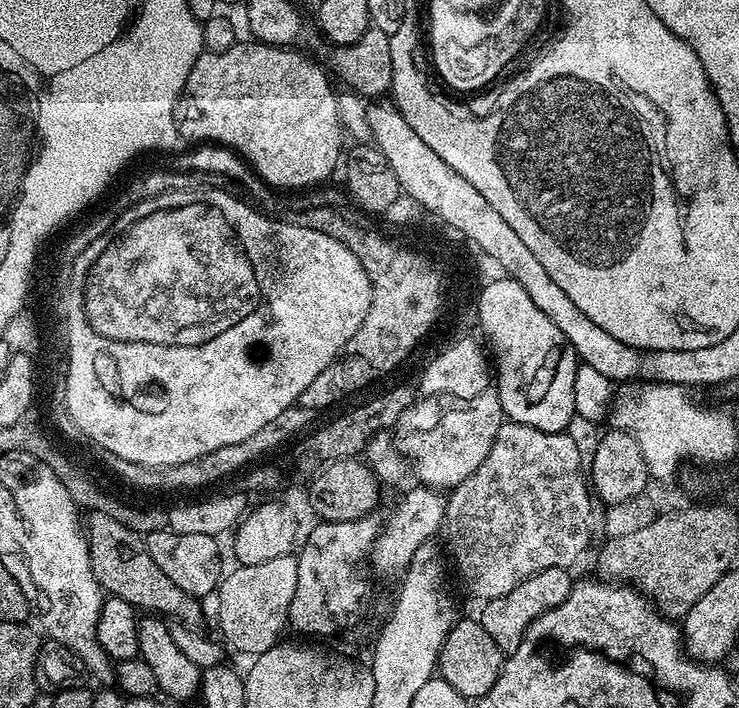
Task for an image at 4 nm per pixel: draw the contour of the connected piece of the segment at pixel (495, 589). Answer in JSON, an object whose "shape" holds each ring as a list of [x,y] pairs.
{"shape":[[[505,422],[482,466],[478,466],[466,482],[447,493],[444,506],[446,532],[448,528],[447,551],[465,586],[480,602],[510,594],[514,586],[542,570],[568,568],[587,550],[592,540],[594,496],[586,479],[585,465],[583,468],[580,463],[582,457],[578,446],[574,446],[574,438],[570,438],[567,431],[547,432],[534,426]]]}

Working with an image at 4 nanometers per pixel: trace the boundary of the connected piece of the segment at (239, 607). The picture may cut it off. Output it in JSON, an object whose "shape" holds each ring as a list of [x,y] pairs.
{"shape":[[[289,554],[282,558],[270,558],[270,562],[258,562],[258,566],[242,564],[233,567],[233,572],[223,577],[218,589],[220,596],[220,632],[225,641],[229,640],[240,652],[249,652],[249,657],[260,656],[270,650],[281,639],[280,631],[288,624],[290,598],[294,598],[294,586],[298,586],[296,556]]]}

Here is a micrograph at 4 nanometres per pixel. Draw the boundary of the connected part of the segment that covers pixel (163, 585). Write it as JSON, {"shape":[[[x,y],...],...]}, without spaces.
{"shape":[[[93,512],[86,520],[86,535],[94,578],[108,596],[122,598],[148,614],[169,612],[181,624],[199,625],[201,601],[186,594],[186,590],[181,590],[179,586],[174,586],[174,582],[162,574],[154,558],[150,558],[145,537],[141,533],[130,530],[130,526],[118,522],[118,518],[110,518],[110,514]]]}

